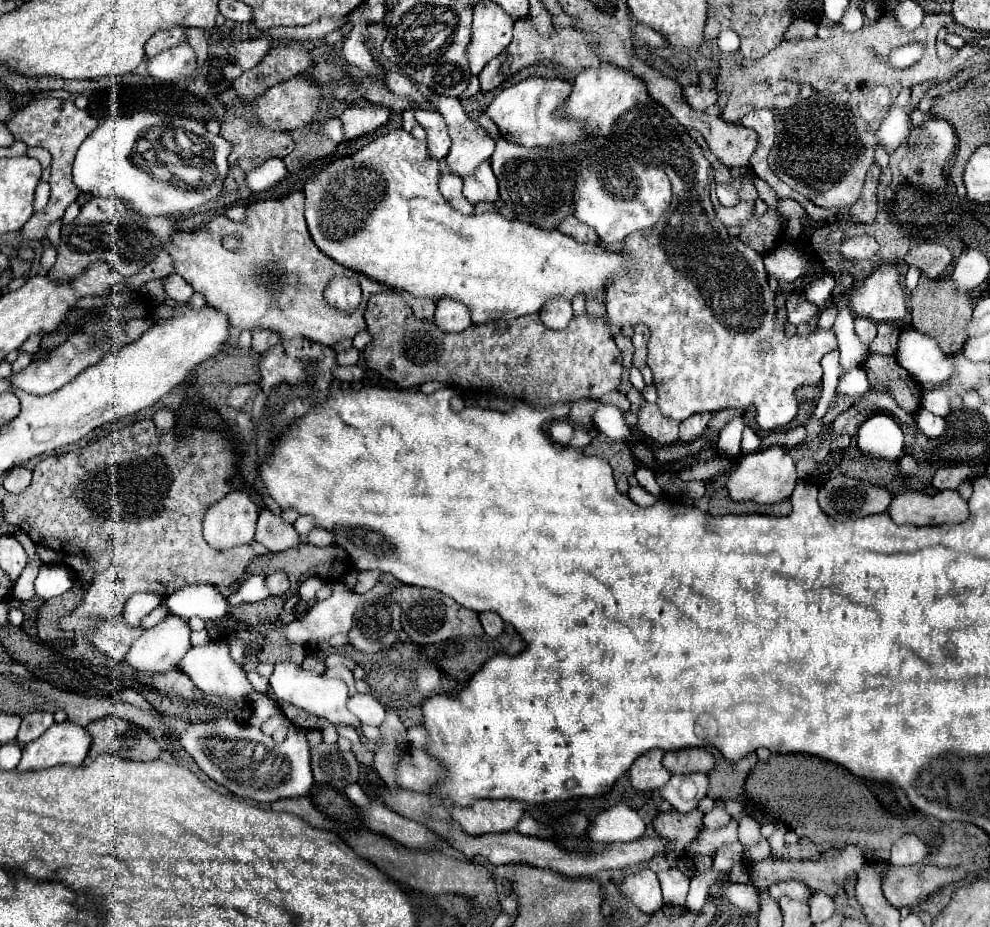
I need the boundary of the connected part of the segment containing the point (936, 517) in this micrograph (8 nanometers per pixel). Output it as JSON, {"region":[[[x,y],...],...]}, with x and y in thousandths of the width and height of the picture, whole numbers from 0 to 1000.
{"region":[[[917,529],[901,537],[897,554],[905,565],[921,565],[921,567],[945,567],[958,563],[974,563],[978,559],[976,539],[964,531],[947,531],[943,535]]]}

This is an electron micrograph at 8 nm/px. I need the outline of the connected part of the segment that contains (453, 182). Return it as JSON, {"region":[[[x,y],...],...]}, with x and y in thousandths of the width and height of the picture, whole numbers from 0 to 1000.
{"region":[[[446,188],[444,190],[444,207],[457,220],[459,227],[467,231],[479,231],[479,220],[473,218],[467,209],[467,192],[461,188]]]}

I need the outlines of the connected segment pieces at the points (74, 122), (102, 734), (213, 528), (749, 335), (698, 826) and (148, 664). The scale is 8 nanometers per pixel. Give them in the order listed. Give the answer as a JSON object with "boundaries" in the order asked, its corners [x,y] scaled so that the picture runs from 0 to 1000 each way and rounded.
{"boundaries":[[[[38,106],[30,112],[26,112],[24,117],[18,119],[18,123],[14,123],[8,132],[6,138],[14,145],[16,151],[24,153],[26,157],[40,157],[46,160],[53,166],[53,179],[51,179],[51,218],[48,222],[34,231],[22,246],[22,261],[32,261],[32,259],[42,259],[46,252],[46,244],[59,235],[65,233],[65,227],[79,214],[81,205],[75,201],[73,196],[73,177],[75,177],[75,168],[77,162],[81,160],[81,155],[85,153],[87,147],[91,147],[99,136],[101,136],[101,127],[91,125],[87,119],[81,119],[75,114],[75,110],[71,108],[61,108],[61,106]]],[[[115,772],[97,777],[87,787],[93,794],[93,805],[85,824],[93,822],[99,813],[115,813],[131,822],[154,822],[164,813],[164,805],[145,785]]],[[[232,531],[206,557],[206,583],[216,593],[255,587],[261,548],[248,531]]],[[[608,67],[604,73],[590,73],[582,82],[576,108],[568,119],[572,125],[594,132],[604,149],[618,151],[651,177],[667,179],[679,194],[681,214],[665,242],[659,248],[636,252],[628,261],[628,274],[632,274],[636,287],[612,306],[614,347],[622,352],[653,350],[657,354],[655,395],[665,421],[663,436],[673,451],[689,455],[699,447],[709,444],[764,440],[766,460],[770,464],[784,464],[798,457],[804,449],[804,419],[822,416],[830,410],[828,388],[832,382],[846,375],[844,360],[828,354],[820,354],[812,364],[792,360],[792,347],[786,343],[784,317],[776,309],[770,276],[745,257],[737,257],[733,244],[723,235],[717,207],[713,205],[721,192],[717,175],[711,170],[707,157],[695,147],[693,138],[681,129],[669,112],[661,110],[659,119],[659,110],[653,91],[644,82]]],[[[677,874],[677,876],[667,876],[661,882],[663,900],[679,908],[675,919],[677,923],[673,923],[675,928],[681,928],[685,921],[689,921],[691,913],[705,902],[705,898],[709,895],[709,880],[711,878],[707,874],[699,874],[695,878]]],[[[170,662],[162,673],[145,680],[131,697],[127,714],[143,725],[170,725],[180,718],[180,712],[192,699],[192,682],[188,669]]]]}

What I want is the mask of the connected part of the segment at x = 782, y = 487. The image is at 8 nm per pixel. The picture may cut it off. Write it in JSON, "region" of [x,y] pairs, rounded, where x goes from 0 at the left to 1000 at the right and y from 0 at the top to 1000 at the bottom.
{"region":[[[780,481],[776,485],[768,485],[749,494],[749,498],[737,509],[733,526],[737,531],[737,537],[743,542],[760,539],[766,544],[782,544],[782,542],[790,542],[800,533],[804,518],[806,518],[804,503],[798,490],[790,481]]]}

